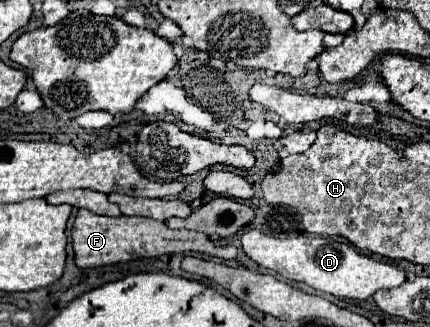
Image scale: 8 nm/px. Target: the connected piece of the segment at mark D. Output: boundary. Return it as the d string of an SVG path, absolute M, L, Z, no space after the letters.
M248 230L242 236L242 250L262 268L270 268L284 276L286 280L304 282L314 290L334 294L338 298L352 298L352 300L366 300L374 292L382 288L396 288L406 280L406 274L398 270L394 264L378 262L370 256L356 252L350 244L322 238L322 236L296 236L296 238L272 238L258 230Z

